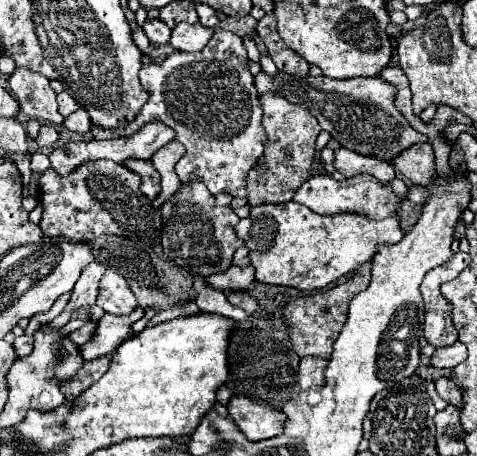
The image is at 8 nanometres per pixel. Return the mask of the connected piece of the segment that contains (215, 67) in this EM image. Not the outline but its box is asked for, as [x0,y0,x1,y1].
[91,28,267,198]

